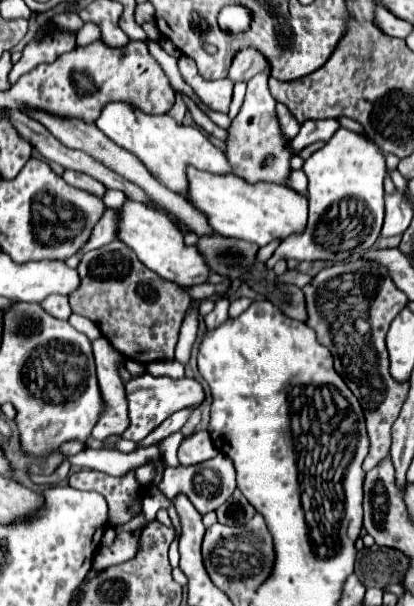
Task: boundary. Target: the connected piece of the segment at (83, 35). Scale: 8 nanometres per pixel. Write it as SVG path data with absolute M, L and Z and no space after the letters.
M84 23L84 27L78 31L76 43L78 45L88 45L90 41L98 41L100 37L102 37L102 33L100 33L100 27L96 23Z

